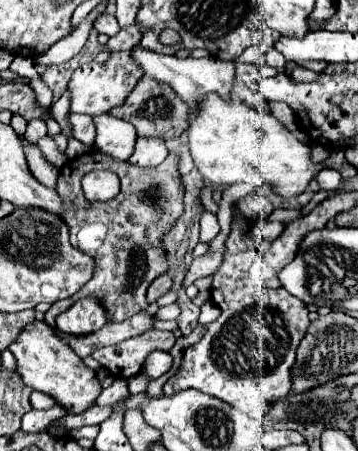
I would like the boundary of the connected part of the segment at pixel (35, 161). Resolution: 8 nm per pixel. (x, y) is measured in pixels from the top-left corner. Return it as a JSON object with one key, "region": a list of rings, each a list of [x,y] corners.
{"region":[[[19,135],[19,139],[21,139],[21,143],[25,145],[25,157],[27,157],[31,175],[33,175],[39,183],[45,183],[45,187],[55,187],[55,189],[57,189],[59,167],[55,167],[53,163],[49,163],[35,143],[29,143],[23,135]]]}

